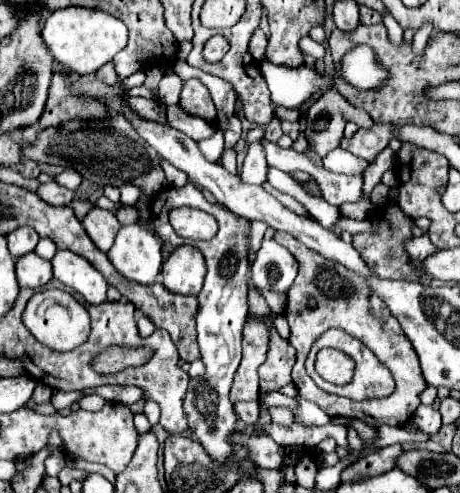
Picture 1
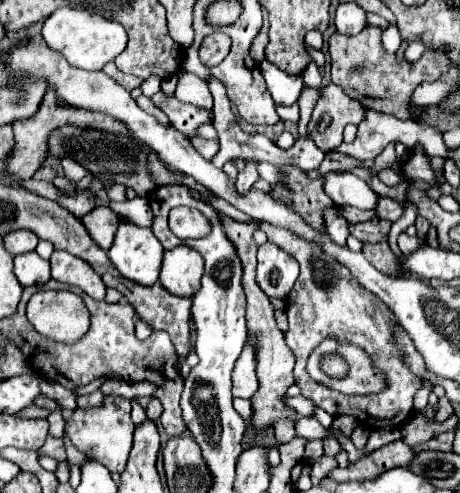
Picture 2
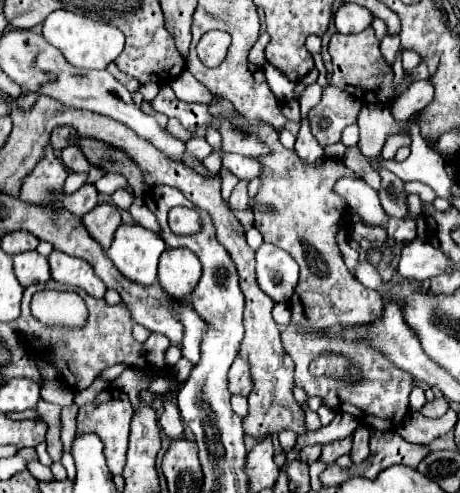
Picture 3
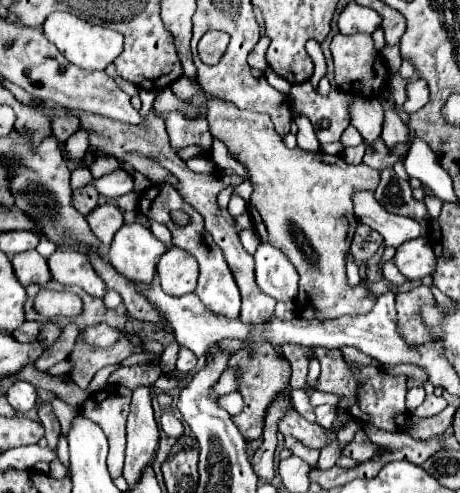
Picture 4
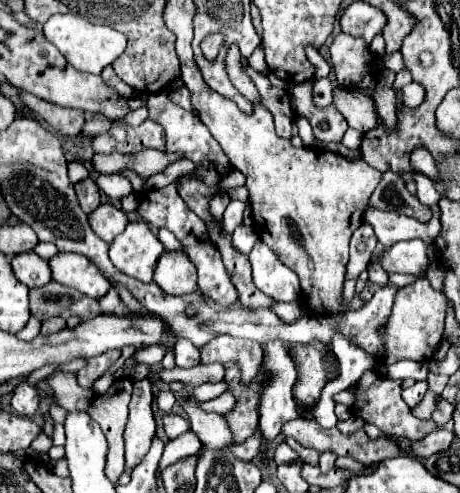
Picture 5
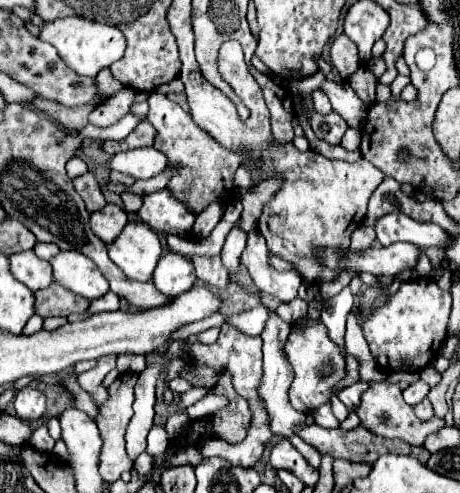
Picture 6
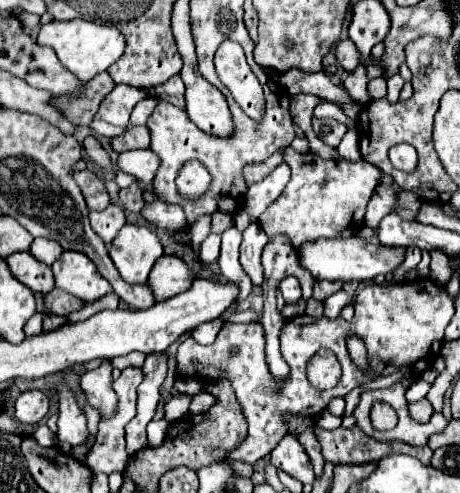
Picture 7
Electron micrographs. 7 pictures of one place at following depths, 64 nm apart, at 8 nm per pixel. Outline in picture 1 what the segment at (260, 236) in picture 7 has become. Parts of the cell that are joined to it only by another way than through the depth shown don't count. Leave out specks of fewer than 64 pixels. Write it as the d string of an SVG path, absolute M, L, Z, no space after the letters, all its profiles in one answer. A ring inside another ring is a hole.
M264 240L256 252L252 266L252 280L260 290L288 292L298 274L294 256L274 240Z

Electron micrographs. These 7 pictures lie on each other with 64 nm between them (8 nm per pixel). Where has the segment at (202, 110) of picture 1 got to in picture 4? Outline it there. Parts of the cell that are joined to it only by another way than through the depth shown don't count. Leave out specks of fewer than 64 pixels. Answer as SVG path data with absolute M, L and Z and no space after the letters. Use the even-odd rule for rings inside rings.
M184 76L180 80L176 80L176 84L172 84L170 88L178 98L190 98L196 92L200 92L200 86L196 86L194 82L188 82L188 78L184 78Z

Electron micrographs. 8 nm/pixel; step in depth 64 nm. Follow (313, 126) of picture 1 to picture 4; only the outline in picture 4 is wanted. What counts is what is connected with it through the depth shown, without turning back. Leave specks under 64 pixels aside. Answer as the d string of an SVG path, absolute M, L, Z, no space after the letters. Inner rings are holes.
M310 82L294 84L290 90L290 102L294 112L306 116L316 132L320 144L338 142L342 132L348 128L348 104L350 96L334 88L326 98L316 94Z

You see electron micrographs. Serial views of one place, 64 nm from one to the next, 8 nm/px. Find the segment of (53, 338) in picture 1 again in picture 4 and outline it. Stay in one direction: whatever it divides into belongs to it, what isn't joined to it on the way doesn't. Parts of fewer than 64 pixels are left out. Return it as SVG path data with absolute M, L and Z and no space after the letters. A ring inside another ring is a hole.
M40 290L34 302L36 310L46 316L46 318L54 318L54 316L76 316L82 308L82 300L80 296L72 294L72 292L52 292L52 290Z

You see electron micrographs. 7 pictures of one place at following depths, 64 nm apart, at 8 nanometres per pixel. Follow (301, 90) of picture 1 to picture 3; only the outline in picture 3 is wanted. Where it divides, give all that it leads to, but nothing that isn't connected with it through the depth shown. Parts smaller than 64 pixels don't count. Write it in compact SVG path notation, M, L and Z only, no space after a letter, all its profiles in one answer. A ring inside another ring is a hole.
M264 64L264 76L266 76L266 80L268 80L268 84L270 84L270 88L272 88L272 92L276 94L276 96L280 96L280 100L290 100L292 98L292 92L294 92L294 82L290 82L280 70L276 70L276 68L272 68L272 64Z

